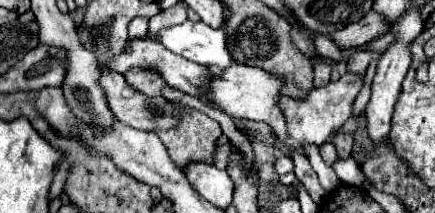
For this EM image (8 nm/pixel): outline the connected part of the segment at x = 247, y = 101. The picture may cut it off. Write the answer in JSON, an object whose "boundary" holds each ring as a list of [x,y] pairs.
{"boundary":[[[233,64],[231,68],[227,68],[223,72],[221,78],[213,78],[213,84],[209,88],[209,98],[215,100],[227,114],[231,114],[233,118],[247,118],[247,120],[261,120],[267,122],[277,140],[287,138],[287,126],[285,126],[285,114],[279,106],[281,100],[281,88],[285,86],[285,80],[281,80],[279,76],[273,76],[265,70],[257,70],[253,66],[245,66],[245,64]]]}

